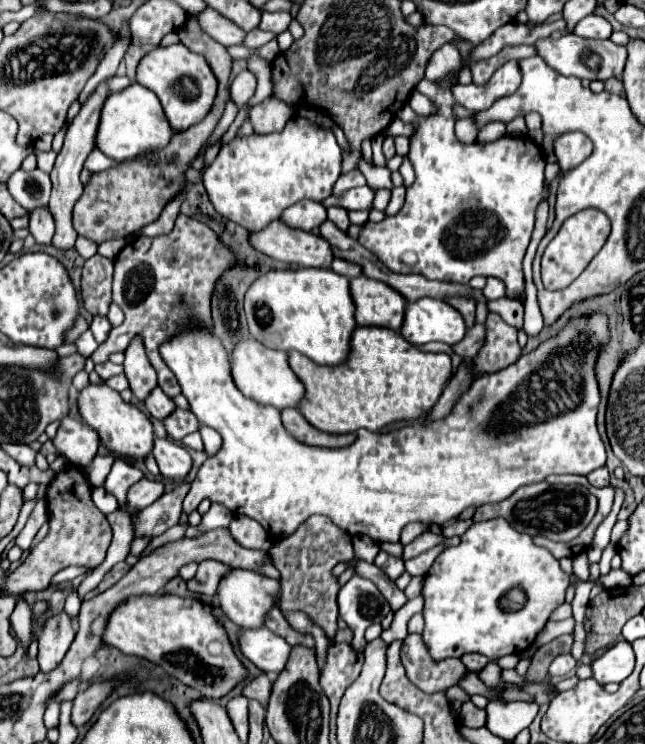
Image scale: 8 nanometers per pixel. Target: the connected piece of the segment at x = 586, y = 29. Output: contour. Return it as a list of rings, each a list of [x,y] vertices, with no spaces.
[[[589,14],[585,16],[573,30],[573,34],[581,36],[581,38],[609,38],[613,32],[611,24],[597,14]]]

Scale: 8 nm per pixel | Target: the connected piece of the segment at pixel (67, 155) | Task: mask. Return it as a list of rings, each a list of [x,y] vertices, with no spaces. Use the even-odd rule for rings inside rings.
[[[107,80],[99,82],[99,86],[95,88],[95,92],[83,102],[79,114],[73,118],[67,136],[65,136],[65,144],[57,156],[57,162],[51,170],[51,182],[53,182],[53,192],[51,192],[51,200],[49,200],[49,210],[55,218],[55,236],[53,236],[53,246],[57,248],[71,248],[77,240],[77,232],[73,228],[73,206],[79,200],[79,196],[83,194],[83,184],[79,180],[79,174],[83,170],[85,158],[91,154],[91,150],[95,148],[95,128],[99,128],[99,108],[103,108],[103,100],[107,100],[109,96],[109,84]]]

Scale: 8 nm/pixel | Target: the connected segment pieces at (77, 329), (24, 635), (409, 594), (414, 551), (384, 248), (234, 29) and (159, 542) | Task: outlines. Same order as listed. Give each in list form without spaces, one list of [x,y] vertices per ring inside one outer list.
[[[79,316],[77,320],[75,320],[75,326],[67,332],[67,336],[65,336],[65,344],[69,344],[69,342],[75,342],[83,332],[87,332],[89,330],[89,324],[87,324],[87,320],[83,318],[83,316]]]
[[[17,598],[15,610],[9,616],[9,624],[11,624],[11,630],[15,632],[19,644],[25,648],[25,658],[27,658],[27,650],[29,650],[33,634],[31,634],[31,608],[25,598]]]
[[[412,577],[410,583],[404,590],[404,593],[408,600],[413,599],[421,594],[423,588],[423,578],[422,577]]]
[[[427,530],[427,532],[423,532],[421,536],[417,536],[411,544],[405,546],[402,559],[405,561],[411,559],[411,557],[419,556],[419,554],[427,552],[429,548],[433,548],[433,546],[437,546],[437,544],[441,544],[441,542],[445,542],[445,536],[437,536],[437,534],[433,534],[433,532]]]
[[[421,80],[417,86],[419,92],[437,106],[437,112],[431,116],[419,116],[405,105],[396,114],[415,128],[409,138],[409,160],[415,168],[415,182],[407,188],[405,204],[395,216],[387,216],[377,224],[367,222],[363,226],[359,244],[373,252],[391,272],[419,272],[429,280],[461,284],[467,284],[473,276],[497,276],[505,282],[505,296],[521,300],[525,290],[522,262],[535,228],[535,212],[541,200],[549,196],[543,176],[543,150],[529,136],[503,136],[489,144],[461,144],[453,134],[451,106],[455,100],[451,92],[439,90],[435,82],[427,80]]]
[[[205,8],[203,12],[195,14],[199,26],[203,28],[203,32],[207,32],[213,40],[217,40],[223,46],[231,46],[231,44],[241,44],[245,32],[231,20],[227,20],[225,16],[221,16],[219,12]]]
[[[188,523],[185,525],[177,524],[166,530],[160,536],[153,538],[147,548],[139,555],[140,559],[149,555],[149,553],[155,548],[158,548],[166,543],[184,538],[185,531],[189,528],[189,526],[190,525]]]

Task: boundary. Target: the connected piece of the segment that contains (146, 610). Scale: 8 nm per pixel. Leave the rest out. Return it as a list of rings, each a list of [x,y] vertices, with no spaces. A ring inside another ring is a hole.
[[[171,594],[129,598],[111,614],[103,642],[119,648],[123,654],[155,662],[169,676],[209,700],[227,696],[249,676],[249,670],[231,646],[225,626],[197,598],[179,598]]]

